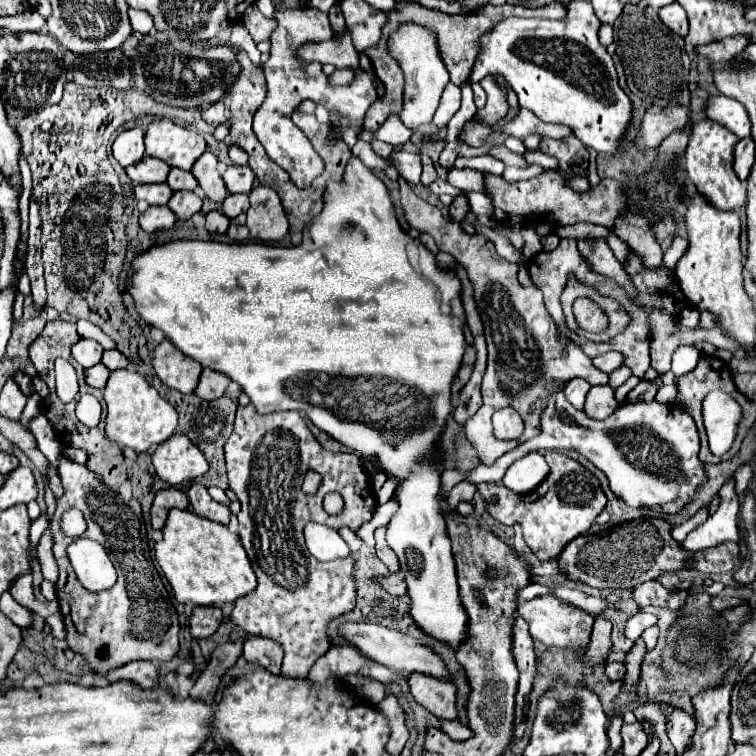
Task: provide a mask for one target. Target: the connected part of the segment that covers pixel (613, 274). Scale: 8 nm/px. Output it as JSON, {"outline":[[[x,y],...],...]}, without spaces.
{"outline":[[[603,238],[577,240],[577,248],[579,248],[581,256],[591,262],[595,272],[605,274],[605,276],[613,278],[615,282],[619,282],[627,290],[627,294],[635,294],[635,288],[631,286],[631,280],[627,278],[623,266],[619,264],[619,260],[615,258],[613,250],[609,248],[609,244]]]}

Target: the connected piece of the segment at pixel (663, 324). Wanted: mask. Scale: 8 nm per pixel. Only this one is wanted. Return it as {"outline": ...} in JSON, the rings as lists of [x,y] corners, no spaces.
{"outline":[[[663,310],[651,312],[651,330],[653,330],[653,342],[651,342],[651,368],[655,368],[659,374],[665,374],[671,370],[671,356],[679,346],[695,344],[695,342],[711,342],[715,348],[726,349],[733,354],[739,351],[739,344],[727,332],[721,328],[713,330],[691,330],[677,324],[663,314]]]}

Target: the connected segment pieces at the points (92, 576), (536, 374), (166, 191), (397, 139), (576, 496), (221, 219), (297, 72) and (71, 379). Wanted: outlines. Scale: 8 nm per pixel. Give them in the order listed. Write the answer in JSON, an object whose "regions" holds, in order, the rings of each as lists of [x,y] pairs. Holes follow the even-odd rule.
{"regions":[[[[77,538],[67,548],[70,563],[83,588],[91,592],[109,590],[115,580],[115,568],[107,556],[107,550],[88,538]]],[[[399,176],[399,188],[401,188],[401,204],[405,208],[407,222],[427,232],[435,238],[441,252],[449,252],[457,262],[461,262],[467,268],[467,274],[475,286],[475,302],[485,326],[485,338],[487,338],[487,370],[483,376],[483,406],[467,422],[465,436],[471,442],[471,446],[477,450],[477,456],[481,464],[493,464],[499,456],[505,452],[517,448],[521,442],[531,440],[541,432],[541,412],[545,410],[545,398],[559,392],[569,380],[573,378],[585,378],[589,384],[607,384],[607,374],[595,370],[591,364],[591,358],[587,358],[579,346],[575,344],[559,344],[557,342],[557,330],[551,314],[547,312],[543,304],[541,290],[533,286],[521,286],[517,280],[517,264],[507,262],[495,252],[495,246],[485,240],[483,234],[467,234],[461,224],[455,224],[441,216],[439,208],[423,202],[411,188],[411,184]],[[511,406],[519,412],[519,416],[525,422],[525,432],[519,440],[497,440],[493,436],[491,416],[495,410]]],[[[141,184],[135,186],[135,198],[145,200],[151,206],[163,206],[171,198],[171,188],[169,184]]],[[[391,114],[379,130],[371,132],[367,128],[361,128],[357,138],[359,140],[365,140],[365,142],[383,140],[383,142],[389,142],[393,146],[399,146],[399,144],[405,144],[411,138],[411,130],[407,126],[403,126],[403,122],[399,120],[397,114]]],[[[547,452],[545,456],[551,470],[547,478],[529,494],[517,496],[511,490],[505,490],[505,486],[495,484],[477,486],[481,498],[485,500],[487,512],[505,526],[519,524],[523,528],[523,538],[527,546],[541,562],[555,560],[567,546],[567,542],[585,534],[607,504],[599,480],[591,472],[587,472],[579,462],[571,460],[561,452]]],[[[209,212],[205,228],[211,234],[225,234],[227,228],[229,228],[229,218],[225,214],[221,214],[221,212]]],[[[275,2],[275,20],[277,28],[271,34],[271,58],[263,64],[263,72],[267,78],[267,98],[255,112],[253,130],[271,160],[275,160],[289,174],[293,184],[297,188],[307,188],[323,172],[323,160],[305,134],[293,124],[291,114],[303,100],[309,98],[335,112],[339,118],[347,120],[349,126],[361,128],[367,108],[375,102],[377,76],[375,72],[361,70],[349,86],[333,86],[329,84],[329,76],[323,72],[321,62],[303,62],[299,58],[299,48],[303,44],[321,42],[335,36],[325,12],[311,6],[281,8],[281,2]]],[[[67,360],[55,362],[55,378],[57,378],[57,396],[63,402],[71,402],[79,392],[75,368]]]]}

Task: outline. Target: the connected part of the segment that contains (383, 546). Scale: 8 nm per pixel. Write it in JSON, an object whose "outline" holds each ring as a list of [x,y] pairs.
{"outline":[[[379,528],[375,530],[375,540],[377,540],[377,556],[379,560],[389,568],[389,570],[397,570],[399,568],[399,562],[397,562],[397,556],[395,552],[387,546],[387,540],[385,540],[385,528]]]}

